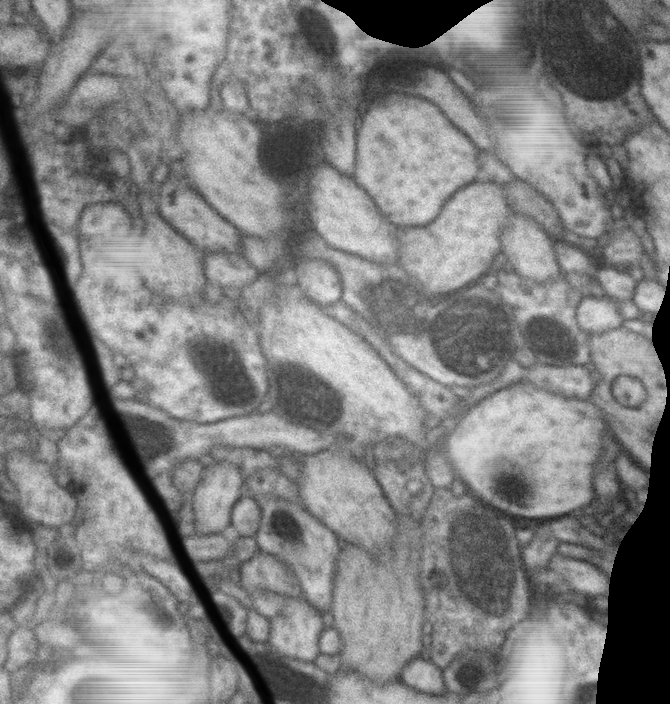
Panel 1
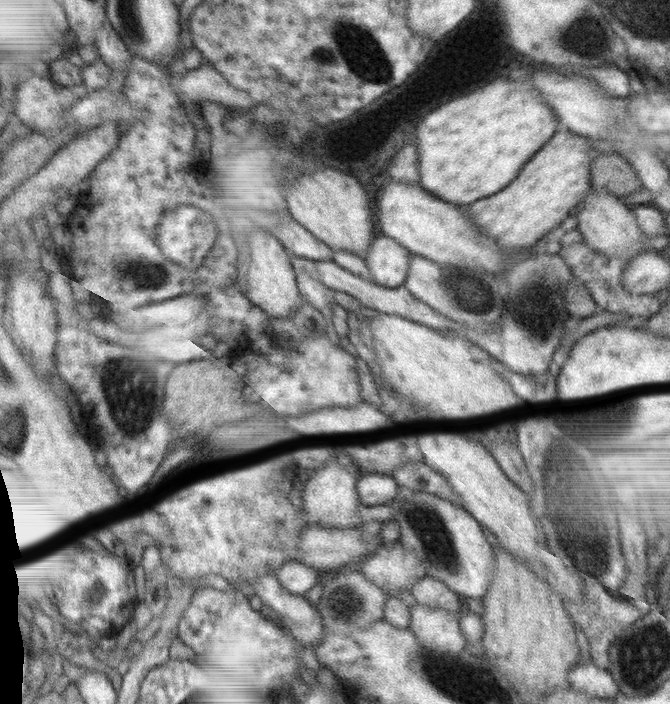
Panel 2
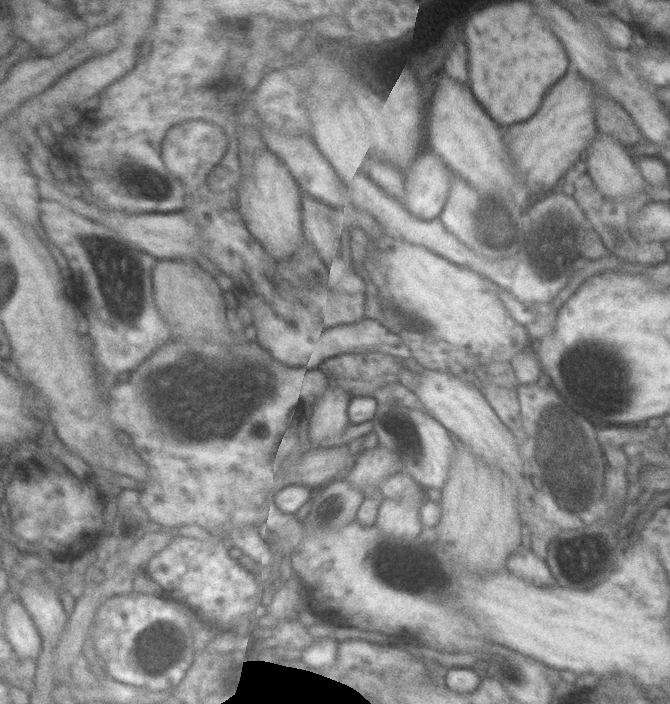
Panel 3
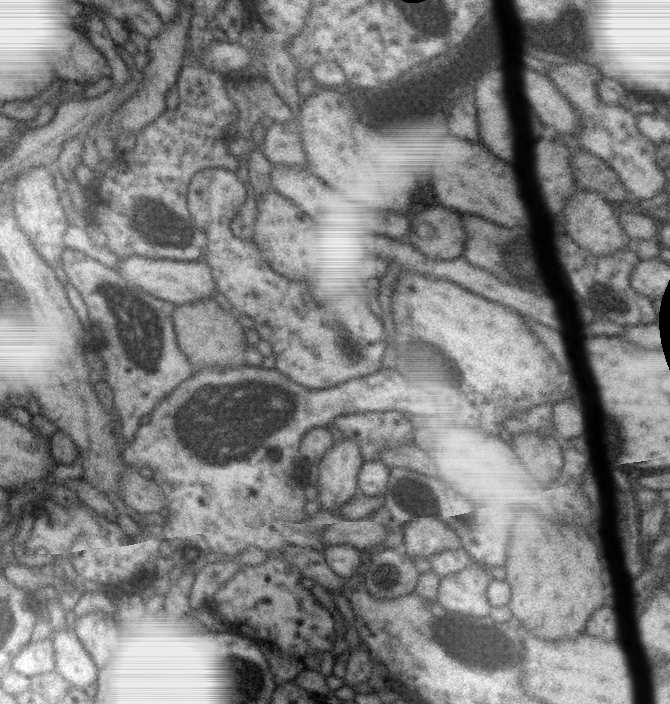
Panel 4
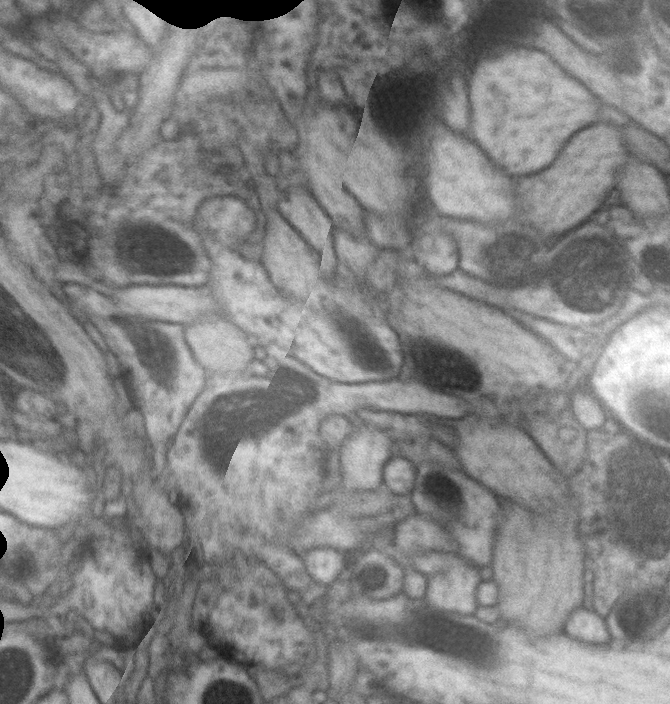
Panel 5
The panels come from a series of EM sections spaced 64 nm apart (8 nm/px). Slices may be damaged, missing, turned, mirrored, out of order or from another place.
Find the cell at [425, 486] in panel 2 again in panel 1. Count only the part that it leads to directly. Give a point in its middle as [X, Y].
[267, 481]

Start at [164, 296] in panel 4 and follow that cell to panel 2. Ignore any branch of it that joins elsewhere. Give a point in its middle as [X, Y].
[179, 321]

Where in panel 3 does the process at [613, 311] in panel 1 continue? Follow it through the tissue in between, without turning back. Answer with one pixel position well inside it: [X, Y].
[662, 221]

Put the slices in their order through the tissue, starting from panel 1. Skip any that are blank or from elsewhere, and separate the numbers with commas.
1, 5, 4, 3, 2

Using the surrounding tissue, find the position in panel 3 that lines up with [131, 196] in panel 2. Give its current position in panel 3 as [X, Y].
[141, 112]

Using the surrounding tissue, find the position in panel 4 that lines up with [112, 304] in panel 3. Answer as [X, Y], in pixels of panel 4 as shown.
[131, 351]

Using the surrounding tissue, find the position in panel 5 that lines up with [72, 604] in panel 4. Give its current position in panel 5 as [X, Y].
[85, 656]

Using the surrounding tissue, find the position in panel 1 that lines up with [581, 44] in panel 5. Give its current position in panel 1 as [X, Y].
[470, 96]

